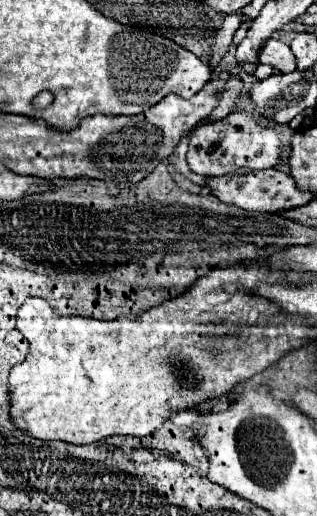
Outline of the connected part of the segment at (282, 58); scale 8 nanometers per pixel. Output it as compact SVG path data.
M269 39L258 51L258 63L272 65L280 73L292 73L296 59L288 45L277 39Z

